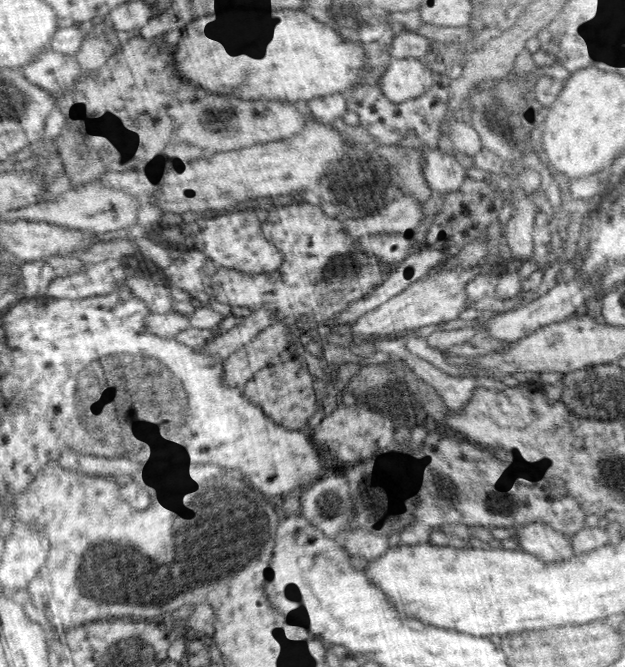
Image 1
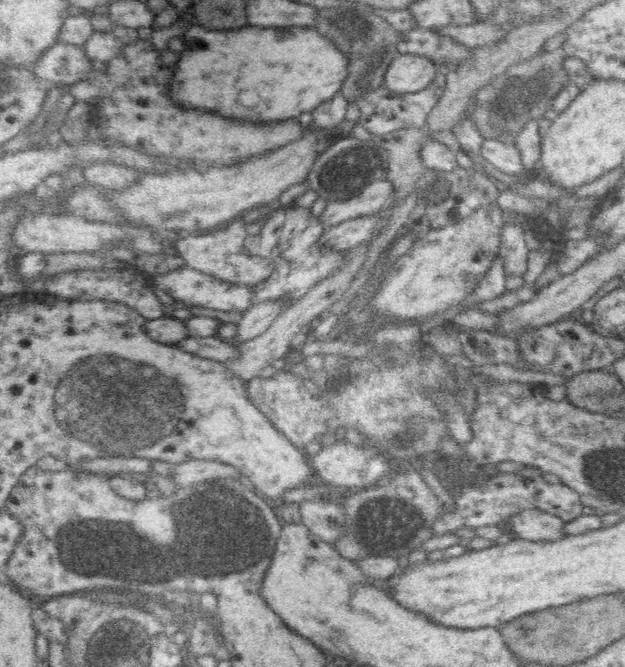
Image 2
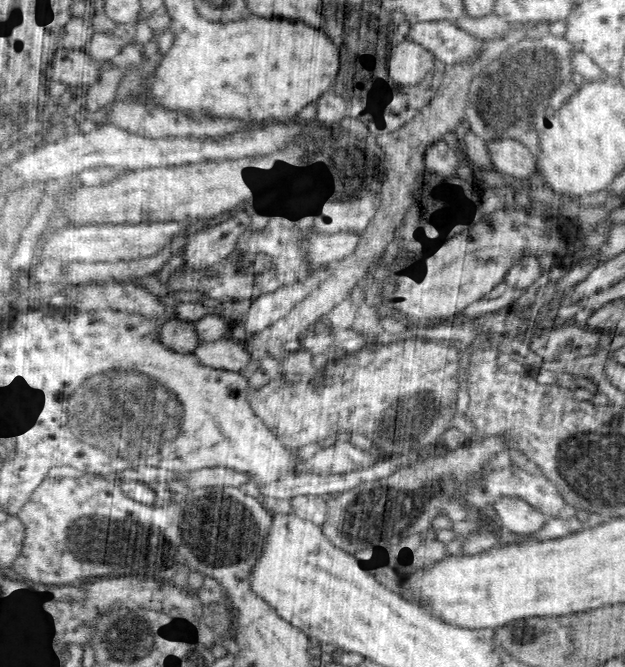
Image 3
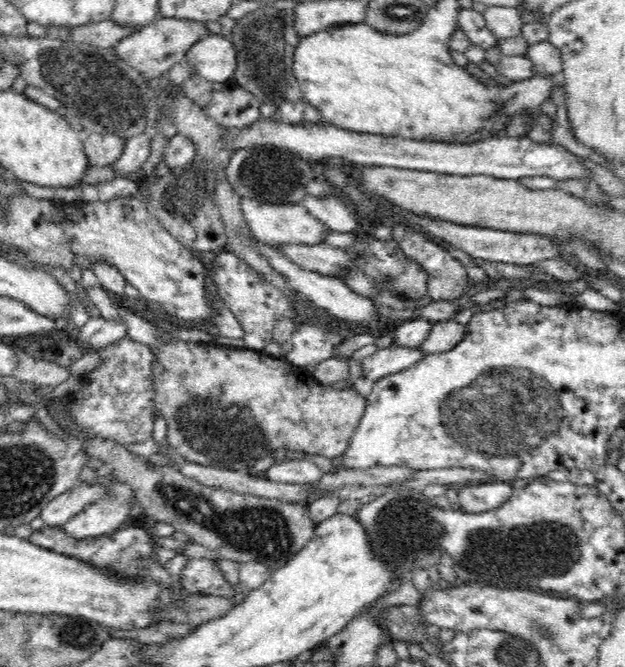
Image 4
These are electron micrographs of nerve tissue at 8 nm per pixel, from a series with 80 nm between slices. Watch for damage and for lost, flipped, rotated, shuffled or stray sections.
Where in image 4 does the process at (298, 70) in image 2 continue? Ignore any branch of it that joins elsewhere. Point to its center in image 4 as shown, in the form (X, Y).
(362, 79)

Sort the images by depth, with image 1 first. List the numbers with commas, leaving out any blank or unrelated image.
1, 2, 3, 4

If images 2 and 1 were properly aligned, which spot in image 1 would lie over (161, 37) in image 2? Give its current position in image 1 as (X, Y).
(152, 33)

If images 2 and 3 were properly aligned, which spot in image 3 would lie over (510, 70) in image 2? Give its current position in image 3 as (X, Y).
(505, 62)

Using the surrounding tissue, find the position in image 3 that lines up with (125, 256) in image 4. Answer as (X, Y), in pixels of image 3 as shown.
(501, 264)

